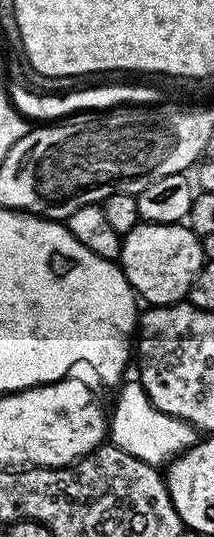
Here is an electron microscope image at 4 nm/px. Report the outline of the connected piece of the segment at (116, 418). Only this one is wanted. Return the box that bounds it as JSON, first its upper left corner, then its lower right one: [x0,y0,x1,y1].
[110,379,198,466]

